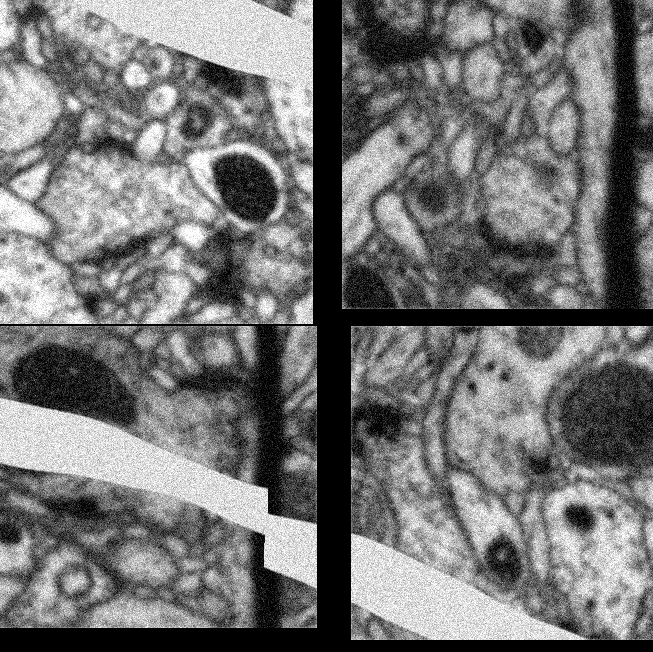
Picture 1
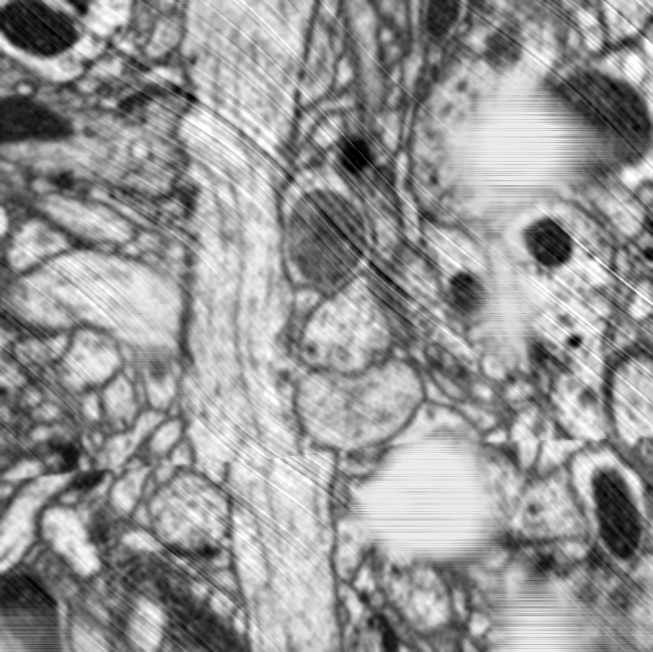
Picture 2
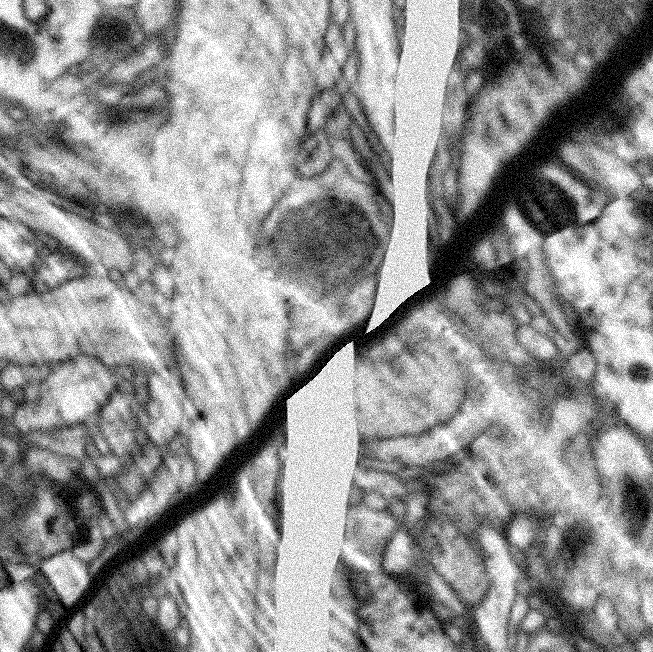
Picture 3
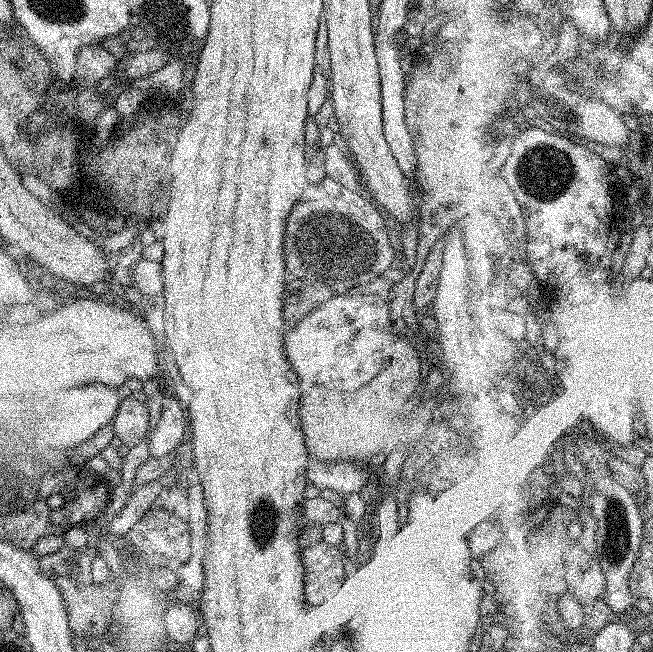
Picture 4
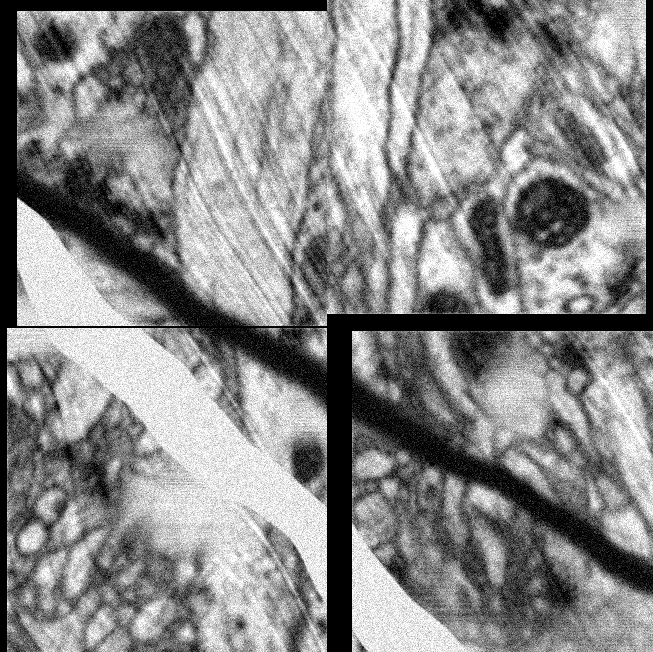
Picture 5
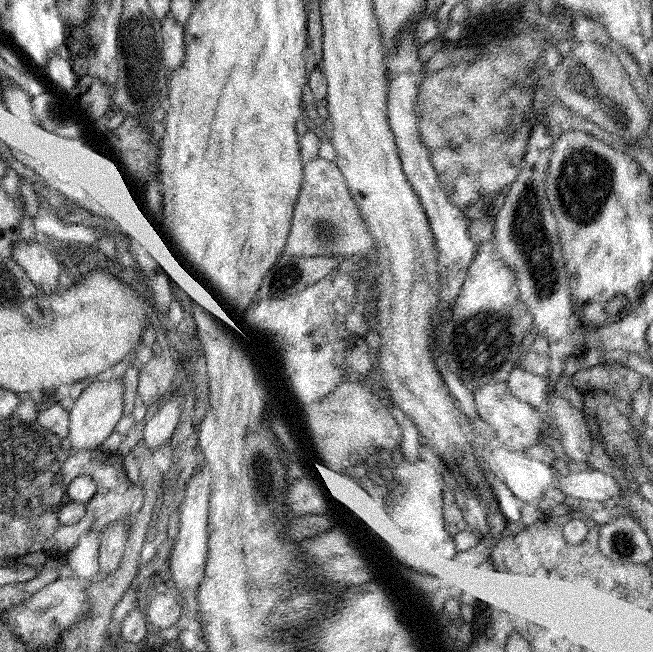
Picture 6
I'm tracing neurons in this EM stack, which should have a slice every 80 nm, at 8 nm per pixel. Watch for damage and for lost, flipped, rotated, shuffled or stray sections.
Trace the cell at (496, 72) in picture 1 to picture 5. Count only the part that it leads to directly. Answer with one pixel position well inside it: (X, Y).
(181, 348)

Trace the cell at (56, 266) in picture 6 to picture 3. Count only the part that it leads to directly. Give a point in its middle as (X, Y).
(11, 240)

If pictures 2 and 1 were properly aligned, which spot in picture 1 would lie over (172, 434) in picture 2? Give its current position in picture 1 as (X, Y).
(547, 102)

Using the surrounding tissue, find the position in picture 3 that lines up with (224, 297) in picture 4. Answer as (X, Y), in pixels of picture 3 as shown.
(226, 312)

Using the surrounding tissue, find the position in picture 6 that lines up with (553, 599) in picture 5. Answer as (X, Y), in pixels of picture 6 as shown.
(474, 640)

